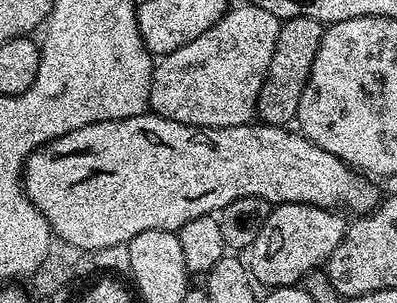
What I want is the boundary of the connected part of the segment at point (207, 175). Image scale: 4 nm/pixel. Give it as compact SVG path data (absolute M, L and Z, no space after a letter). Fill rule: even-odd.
M146 111L143 115L135 115L131 119L111 119L91 123L87 127L79 127L59 139L49 141L37 148L33 154L25 160L23 170L23 184L25 195L31 199L31 203L47 219L49 228L58 242L66 241L74 245L77 251L88 251L91 249L102 249L103 247L115 247L124 245L135 235L143 235L143 231L155 231L156 229L172 229L174 231L183 228L191 219L199 219L216 215L221 212L227 203L235 203L235 199L244 197L258 197L269 202L270 206L278 205L315 205L324 209L334 211L346 211L350 209L353 215L364 215L373 212L379 204L377 189L372 185L370 178L360 171L354 171L345 162L340 161L331 151L323 151L317 145L311 144L307 138L301 136L300 132L292 131L285 127L271 126L262 123L250 123L239 127L195 127L175 123L171 119L163 119L155 112Z

